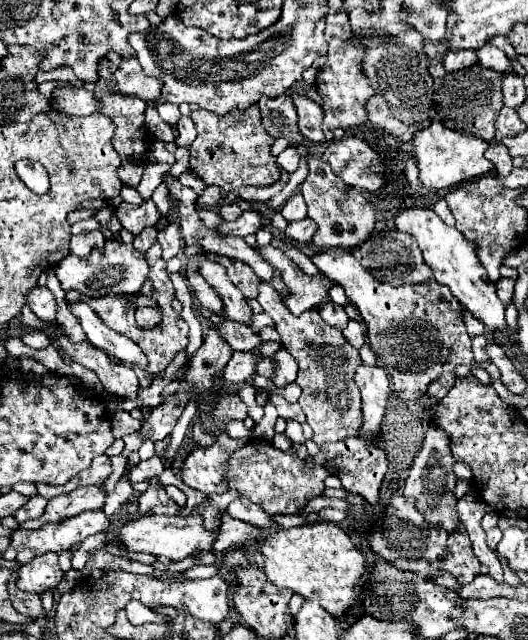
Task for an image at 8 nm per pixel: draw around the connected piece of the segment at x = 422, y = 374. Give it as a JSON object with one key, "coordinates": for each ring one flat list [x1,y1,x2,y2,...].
{"coordinates":[[331,248,319,256,313,258,313,264,331,280,335,280,337,284,341,284,347,292,347,296,351,298,351,302,357,306,357,310,361,312,369,334,367,334,367,342,369,346,375,350,377,354,377,364,383,366,393,382,393,394,401,400,419,400,421,396,427,394,429,384,443,372,451,372,455,370,455,366,465,364,473,370,473,376,481,378,483,384,491,384,491,376,485,370,479,370,473,366,473,352,471,352,471,338,465,330,463,324,463,308,461,304,457,304,457,300,453,300,453,294,449,292,449,288,437,284,435,280,427,280,423,284,413,284,413,286,391,286,387,282,379,282,375,280,353,256,347,248]]}

